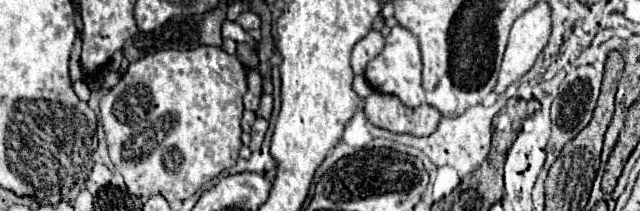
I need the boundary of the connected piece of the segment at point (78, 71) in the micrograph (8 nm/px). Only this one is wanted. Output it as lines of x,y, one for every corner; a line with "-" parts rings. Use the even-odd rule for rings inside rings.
78,32
78,38
76,38
72,54
70,54
70,82
72,84
76,84
78,80
84,80
82,68
80,68
80,52
82,52
82,32

